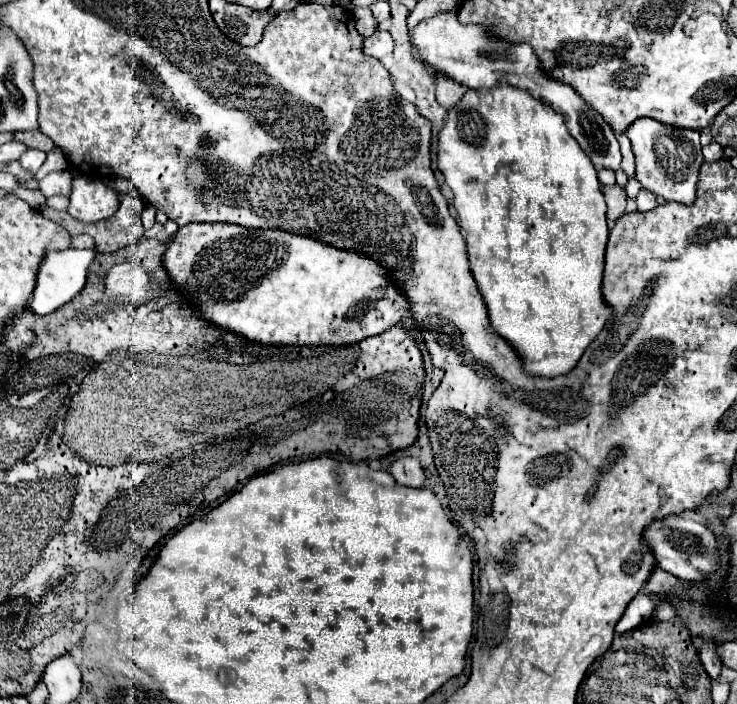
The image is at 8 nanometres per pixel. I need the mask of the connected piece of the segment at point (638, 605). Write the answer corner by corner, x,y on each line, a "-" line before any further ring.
637,594
637,596
629,602
629,606
627,606
625,614
621,616
621,620
617,622
615,632
621,634
621,632
629,632
629,630
641,626
643,622
647,622
647,620
651,618
651,612
653,612
653,610
655,610
655,606
653,606
653,602
649,600
649,596
647,596
647,594

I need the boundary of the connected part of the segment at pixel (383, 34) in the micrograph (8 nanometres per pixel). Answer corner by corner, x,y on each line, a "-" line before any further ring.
377,30
373,36
369,36
365,40
365,52
375,56
375,58
383,58
387,54
391,54
395,48
395,42
393,42
393,36
387,32
387,30

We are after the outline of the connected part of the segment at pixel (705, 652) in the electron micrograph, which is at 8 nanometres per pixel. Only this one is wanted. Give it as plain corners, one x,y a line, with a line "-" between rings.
705,644
705,646
701,648
701,652
699,652
701,664
703,664
703,668
707,670
707,674
709,674
713,680
717,680
719,674
721,674
721,660
717,658
715,648
717,648
715,644

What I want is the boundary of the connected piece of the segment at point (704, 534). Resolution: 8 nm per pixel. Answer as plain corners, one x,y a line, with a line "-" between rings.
675,514
661,520
653,520
643,532
643,546
651,550
659,568
683,580
701,580
711,574
719,562
719,548
713,532
695,520
681,518

